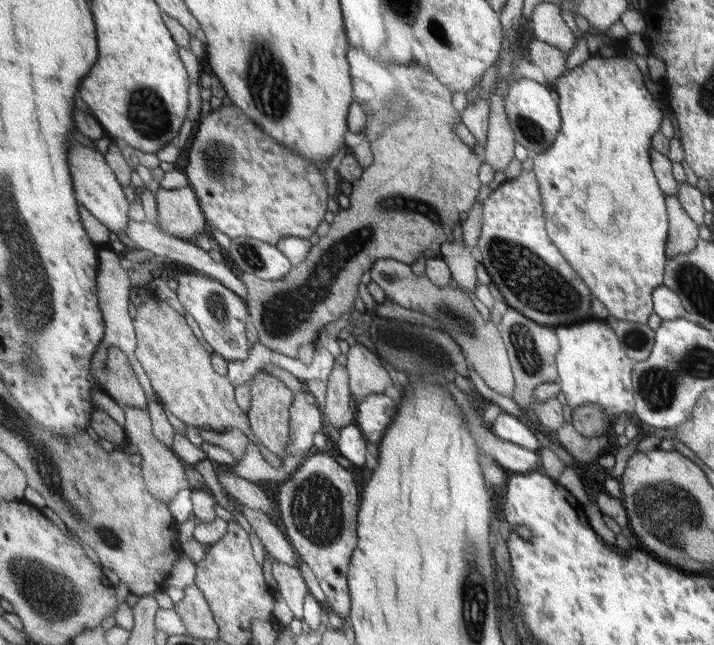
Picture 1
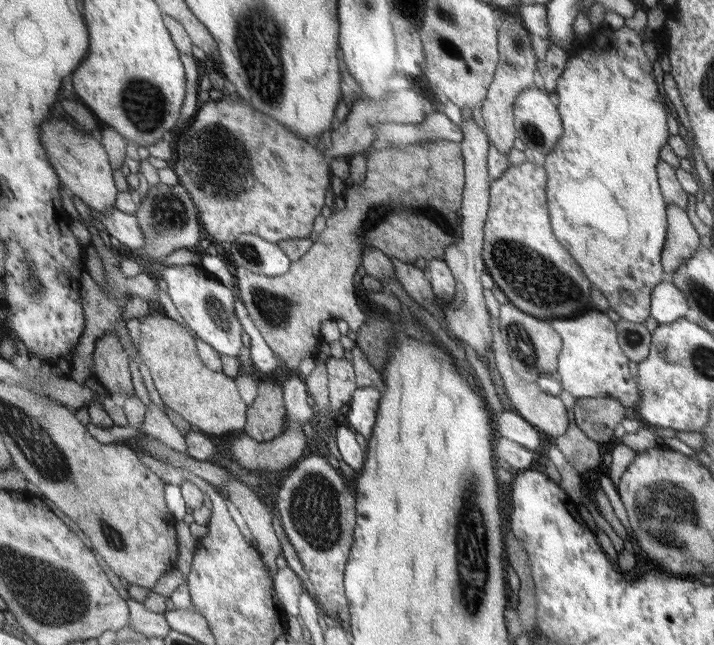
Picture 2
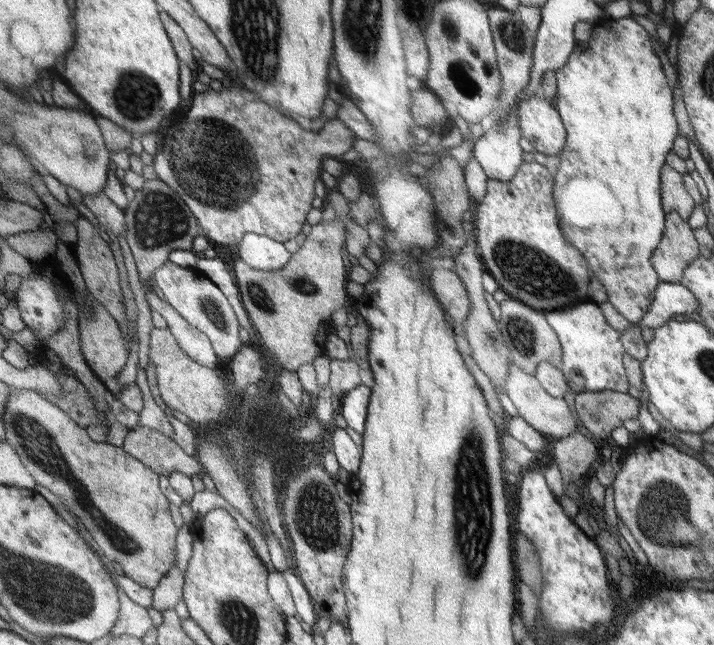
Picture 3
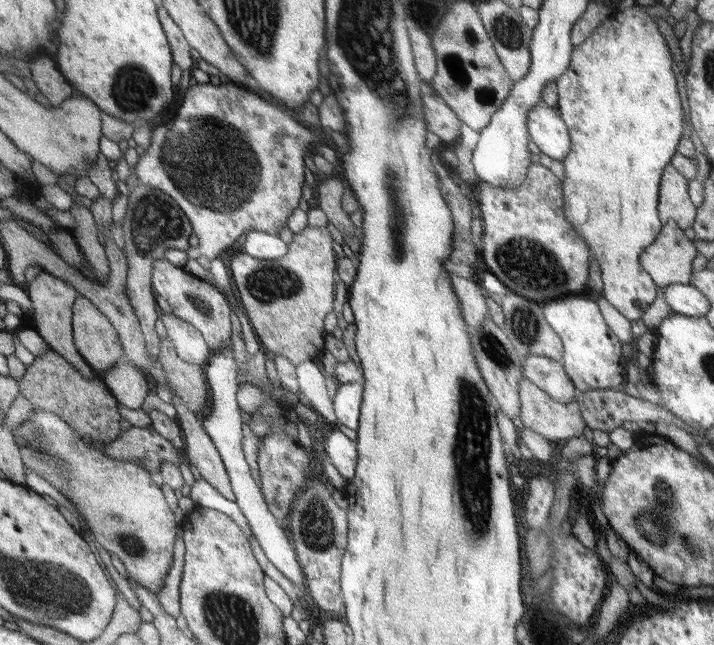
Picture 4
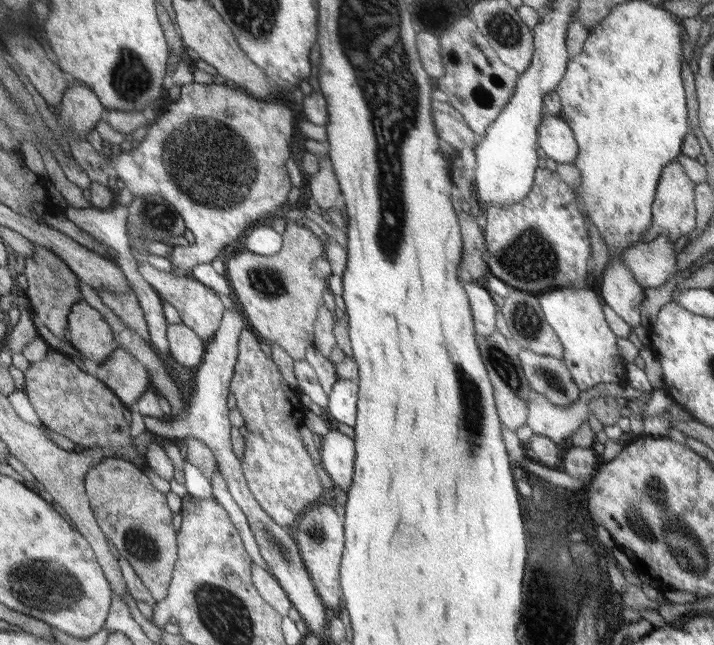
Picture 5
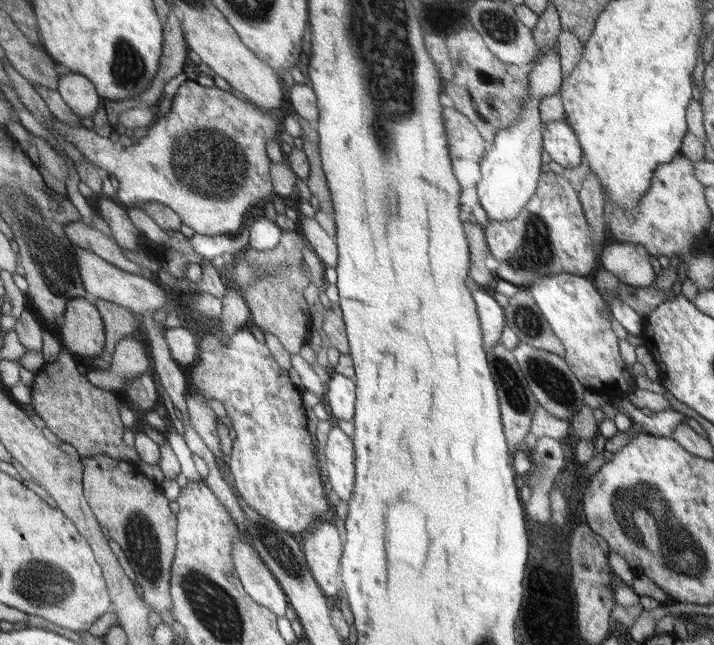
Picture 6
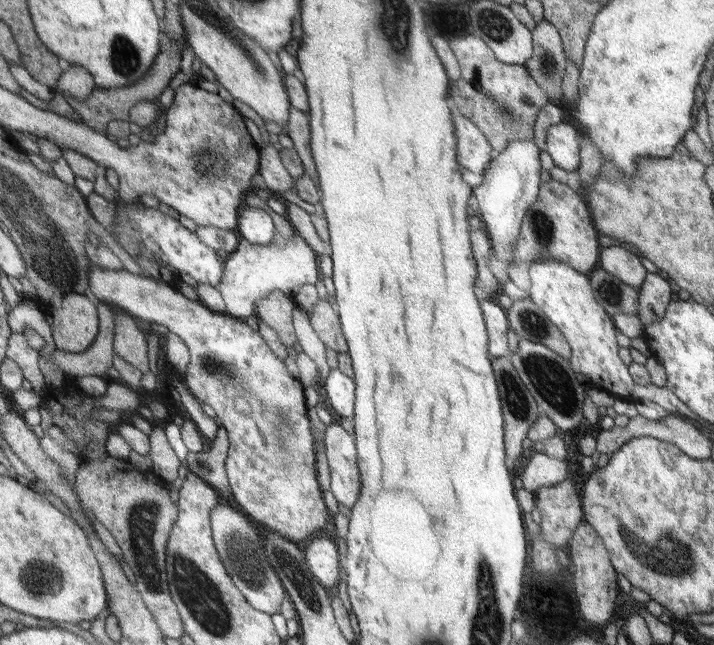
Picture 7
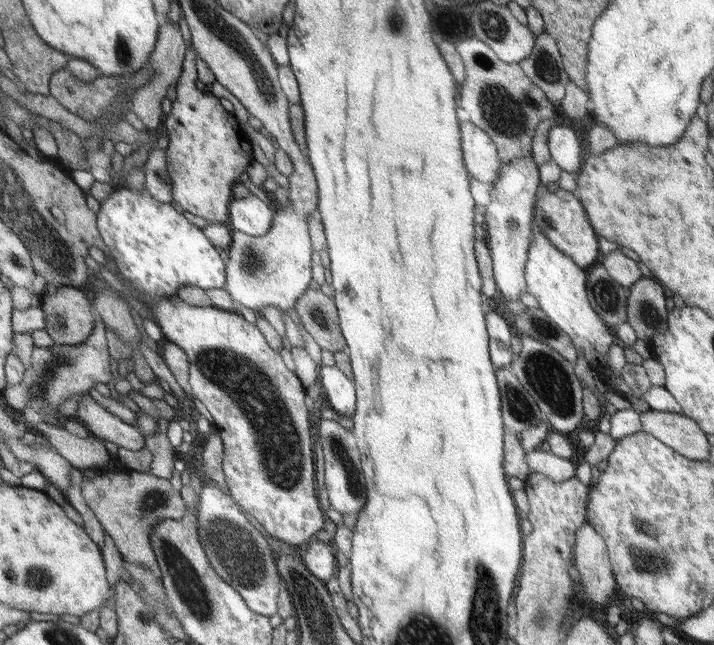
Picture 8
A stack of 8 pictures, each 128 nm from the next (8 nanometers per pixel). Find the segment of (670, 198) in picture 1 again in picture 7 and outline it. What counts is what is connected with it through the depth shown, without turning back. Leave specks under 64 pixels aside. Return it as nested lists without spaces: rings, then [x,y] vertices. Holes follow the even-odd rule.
[[[617,246],[603,248],[599,254],[599,268],[634,289],[642,285],[647,273],[637,256]]]

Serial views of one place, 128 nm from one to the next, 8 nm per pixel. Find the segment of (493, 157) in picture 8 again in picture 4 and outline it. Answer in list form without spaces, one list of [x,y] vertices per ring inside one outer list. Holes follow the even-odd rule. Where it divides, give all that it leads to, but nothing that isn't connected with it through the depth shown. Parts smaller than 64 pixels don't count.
[[[421,95],[423,115],[426,116],[427,131],[439,137],[441,142],[453,142],[459,133],[459,120],[439,96]]]

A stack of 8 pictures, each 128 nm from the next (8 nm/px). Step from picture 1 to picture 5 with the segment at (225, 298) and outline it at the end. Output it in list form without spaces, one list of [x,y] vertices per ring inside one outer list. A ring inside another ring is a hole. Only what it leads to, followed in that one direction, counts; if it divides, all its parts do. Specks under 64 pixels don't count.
[[[145,262],[138,264],[137,271],[139,271],[139,275],[143,277],[143,280],[155,289],[162,301],[171,304],[177,310],[181,323],[190,328],[204,343],[210,340],[217,328],[219,328],[221,314],[223,314],[225,308],[219,297],[209,287],[205,287],[203,283],[190,276],[177,277],[171,271],[161,271]]]

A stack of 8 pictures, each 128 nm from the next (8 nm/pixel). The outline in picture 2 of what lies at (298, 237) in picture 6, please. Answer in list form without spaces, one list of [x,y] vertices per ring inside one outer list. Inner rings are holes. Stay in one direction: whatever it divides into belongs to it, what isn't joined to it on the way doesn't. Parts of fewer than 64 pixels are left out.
[[[439,140],[438,142],[421,142],[420,144],[409,144],[407,146],[390,145],[385,150],[378,152],[370,152],[366,157],[365,163],[365,178],[358,186],[347,185],[342,196],[344,201],[344,208],[340,211],[333,210],[328,218],[325,220],[325,228],[321,233],[317,234],[317,239],[312,246],[307,250],[304,256],[301,256],[296,262],[290,262],[289,268],[285,274],[277,276],[267,276],[265,274],[255,274],[251,271],[245,270],[241,266],[237,266],[235,272],[235,280],[237,280],[237,295],[239,300],[245,306],[248,315],[250,316],[255,328],[260,332],[263,340],[283,362],[288,370],[296,373],[298,366],[301,364],[303,358],[307,356],[315,356],[319,350],[319,342],[321,342],[321,334],[319,334],[319,326],[324,320],[336,321],[345,320],[348,324],[349,330],[357,333],[359,326],[363,325],[363,312],[357,306],[357,294],[355,294],[355,286],[353,286],[353,274],[357,270],[357,266],[362,264],[361,252],[370,247],[382,252],[390,260],[397,259],[403,263],[412,263],[417,261],[418,258],[423,258],[425,261],[432,259],[441,260],[444,250],[447,246],[452,246],[453,243],[459,242],[461,234],[459,234],[459,224],[457,224],[457,212],[459,206],[462,206],[463,189],[463,155],[461,147],[455,142],[448,142],[447,140]]]

